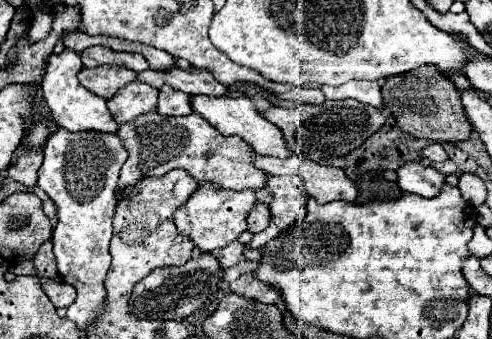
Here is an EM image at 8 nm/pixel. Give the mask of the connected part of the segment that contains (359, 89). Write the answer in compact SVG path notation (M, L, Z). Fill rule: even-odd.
M352 80L342 86L322 86L320 88L326 98L356 98L358 102L366 102L374 108L384 108L382 104L382 92L378 82L370 80Z

